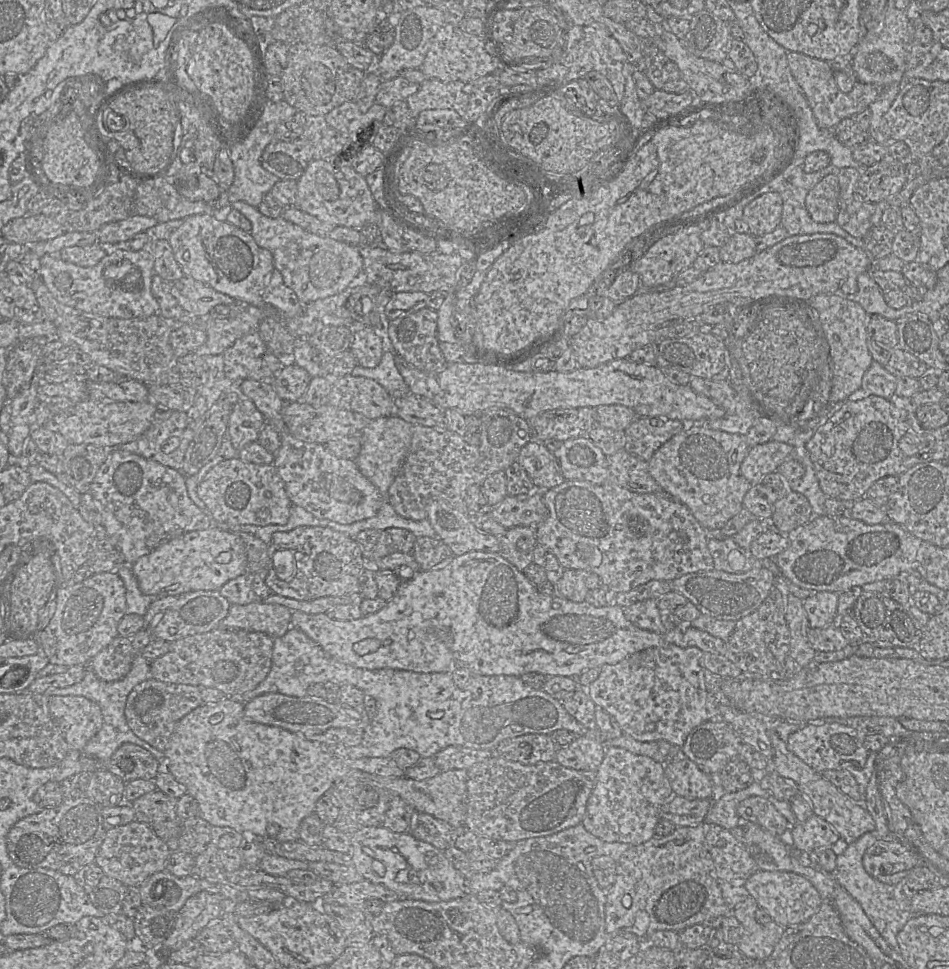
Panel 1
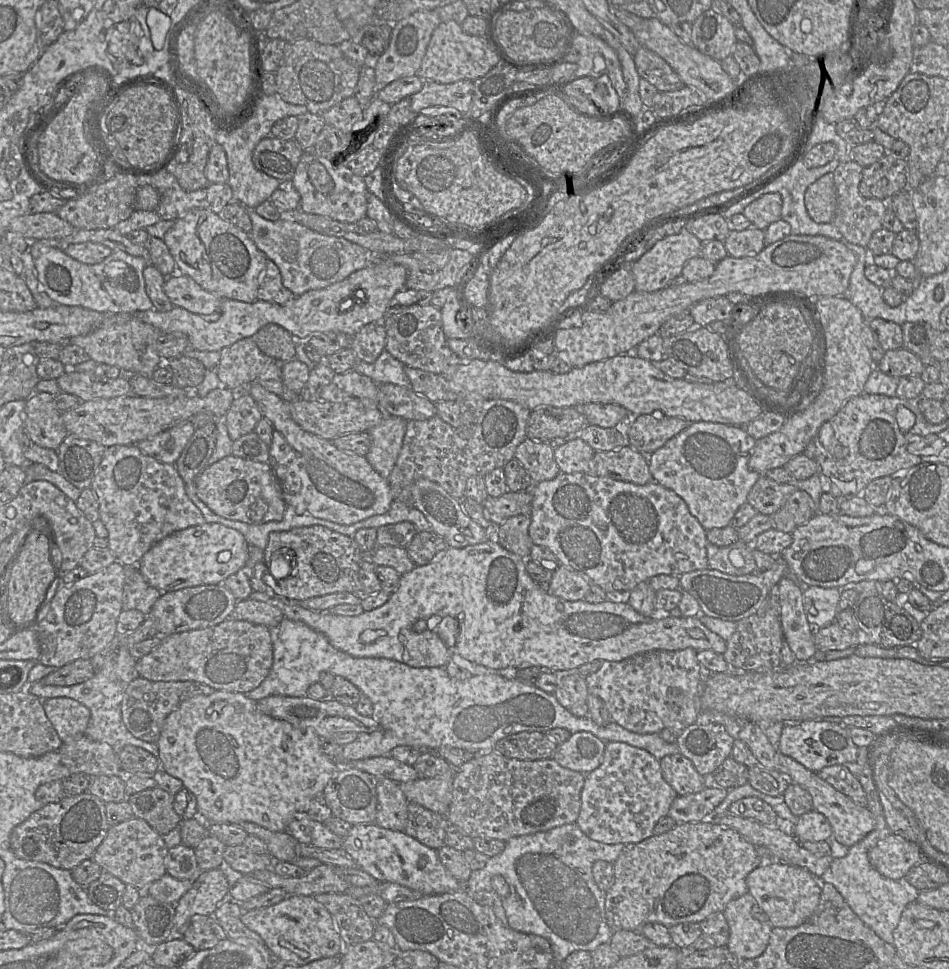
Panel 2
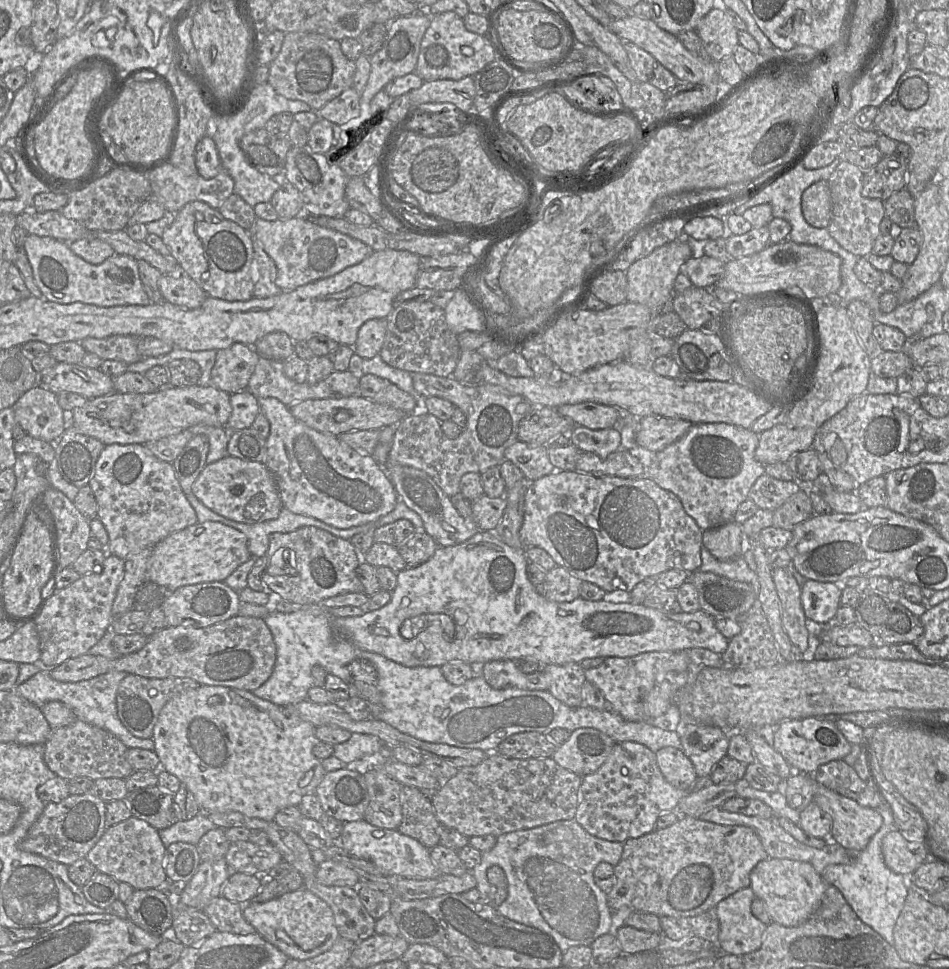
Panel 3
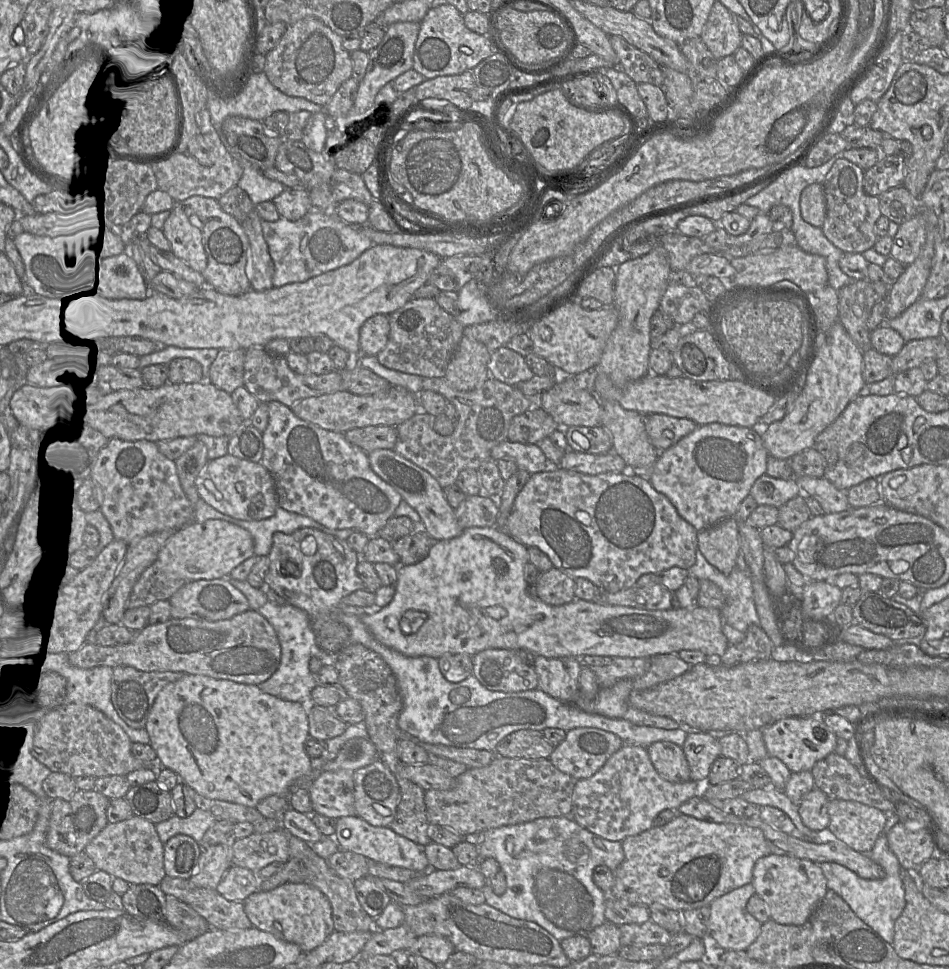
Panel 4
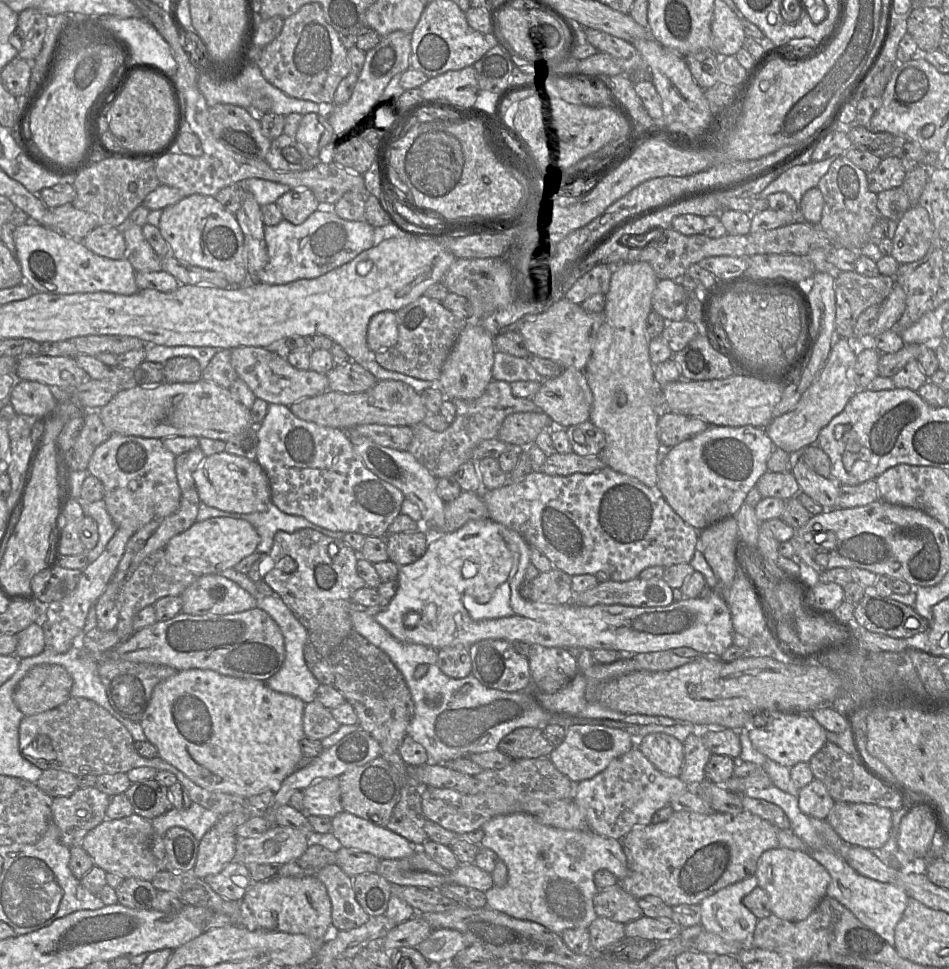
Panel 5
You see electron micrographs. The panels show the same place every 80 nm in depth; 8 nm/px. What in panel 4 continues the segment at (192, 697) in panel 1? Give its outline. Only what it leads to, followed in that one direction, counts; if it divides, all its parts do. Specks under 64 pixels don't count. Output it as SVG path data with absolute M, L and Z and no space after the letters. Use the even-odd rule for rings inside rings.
M133 667L113 668L112 704L128 726L143 729L158 693L183 675L181 672L144 672Z

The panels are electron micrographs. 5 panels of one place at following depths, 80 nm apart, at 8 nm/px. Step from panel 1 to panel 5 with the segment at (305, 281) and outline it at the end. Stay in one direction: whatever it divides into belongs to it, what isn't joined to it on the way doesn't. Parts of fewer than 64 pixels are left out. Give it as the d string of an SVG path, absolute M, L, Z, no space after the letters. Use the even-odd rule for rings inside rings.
M332 208L318 209L300 225L294 225L286 219L274 226L264 225L268 263L257 273L257 280L267 284L284 285L296 280L322 276L372 248L374 229L365 219L342 219Z

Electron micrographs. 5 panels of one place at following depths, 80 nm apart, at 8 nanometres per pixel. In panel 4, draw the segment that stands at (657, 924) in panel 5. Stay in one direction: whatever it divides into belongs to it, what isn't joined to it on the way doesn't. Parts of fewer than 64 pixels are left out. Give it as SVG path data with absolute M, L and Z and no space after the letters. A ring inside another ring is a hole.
M651 919L642 924L624 924L619 926L619 929L621 931L622 946L666 945L673 937L673 934Z

